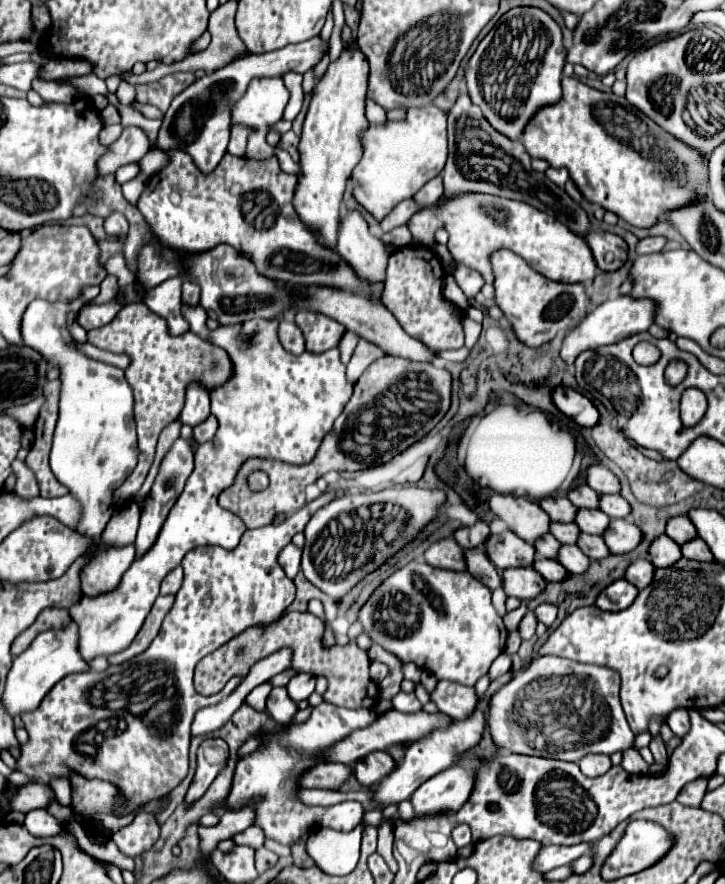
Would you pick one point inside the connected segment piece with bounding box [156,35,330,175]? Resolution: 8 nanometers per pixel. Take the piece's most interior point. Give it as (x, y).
(198, 121)

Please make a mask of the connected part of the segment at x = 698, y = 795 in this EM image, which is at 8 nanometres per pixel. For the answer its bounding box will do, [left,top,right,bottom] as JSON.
[678,777,708,807]

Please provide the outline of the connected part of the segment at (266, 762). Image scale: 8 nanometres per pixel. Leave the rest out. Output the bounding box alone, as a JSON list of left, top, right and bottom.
[226,703,378,845]

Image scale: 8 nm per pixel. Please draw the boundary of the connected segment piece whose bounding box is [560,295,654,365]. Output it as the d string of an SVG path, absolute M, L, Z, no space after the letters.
M620 295L616 299L608 299L566 335L566 339L562 343L560 357L566 361L566 365L572 365L574 359L582 351L598 349L602 345L612 345L612 343L618 343L618 341L634 335L634 333L648 331L648 327L652 325L652 319L654 319L654 303L650 303L648 299L632 299L630 295L626 295L626 297Z

